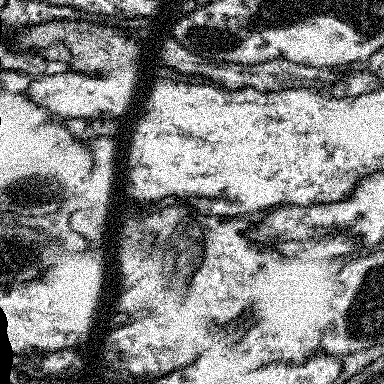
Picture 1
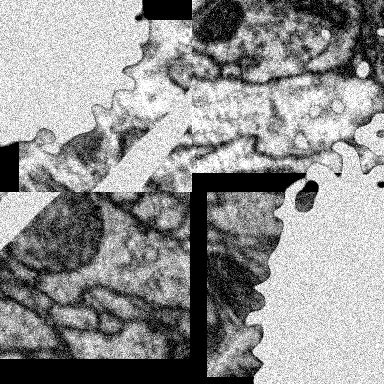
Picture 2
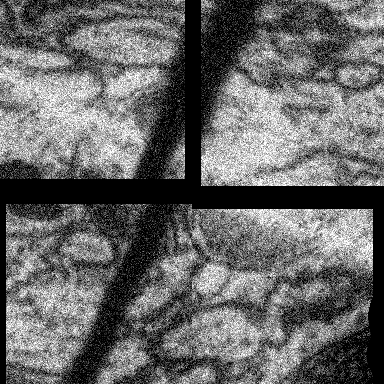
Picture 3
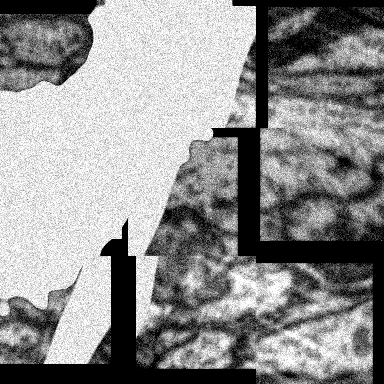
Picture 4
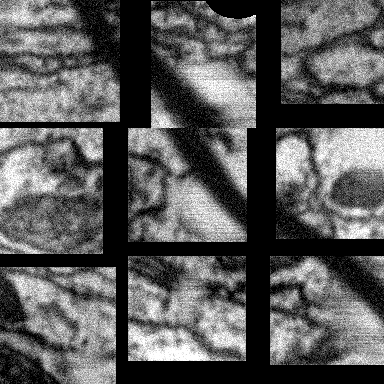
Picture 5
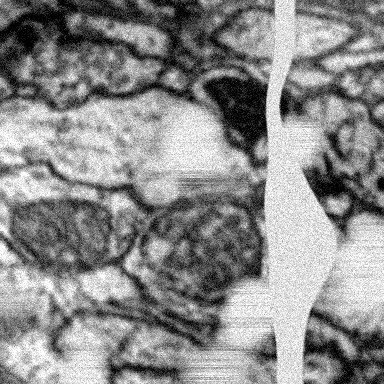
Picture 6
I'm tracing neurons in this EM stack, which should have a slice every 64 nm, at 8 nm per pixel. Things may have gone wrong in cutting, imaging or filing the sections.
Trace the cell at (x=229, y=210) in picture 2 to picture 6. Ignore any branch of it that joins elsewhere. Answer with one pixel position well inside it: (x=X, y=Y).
(x=257, y=34)

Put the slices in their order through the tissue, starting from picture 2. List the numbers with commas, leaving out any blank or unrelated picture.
2, 6, 3, 5, 4, 1

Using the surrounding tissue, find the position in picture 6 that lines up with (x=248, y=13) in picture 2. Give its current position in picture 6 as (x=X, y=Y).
(x=49, y=33)

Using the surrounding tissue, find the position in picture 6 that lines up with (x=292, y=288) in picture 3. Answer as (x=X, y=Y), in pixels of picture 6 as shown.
(x=22, y=290)

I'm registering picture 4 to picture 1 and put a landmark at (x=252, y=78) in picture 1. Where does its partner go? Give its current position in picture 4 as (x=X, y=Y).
(x=290, y=88)

